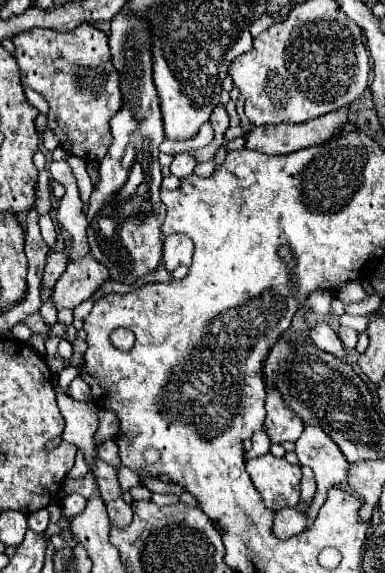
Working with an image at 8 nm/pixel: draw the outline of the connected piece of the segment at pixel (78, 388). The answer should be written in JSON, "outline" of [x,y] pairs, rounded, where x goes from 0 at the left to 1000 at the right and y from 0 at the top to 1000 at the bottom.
{"outline":[[[197,658],[197,661],[182,668],[182,693],[192,693],[197,700],[239,703],[239,696],[234,696],[234,675],[229,675],[208,658]]]}

